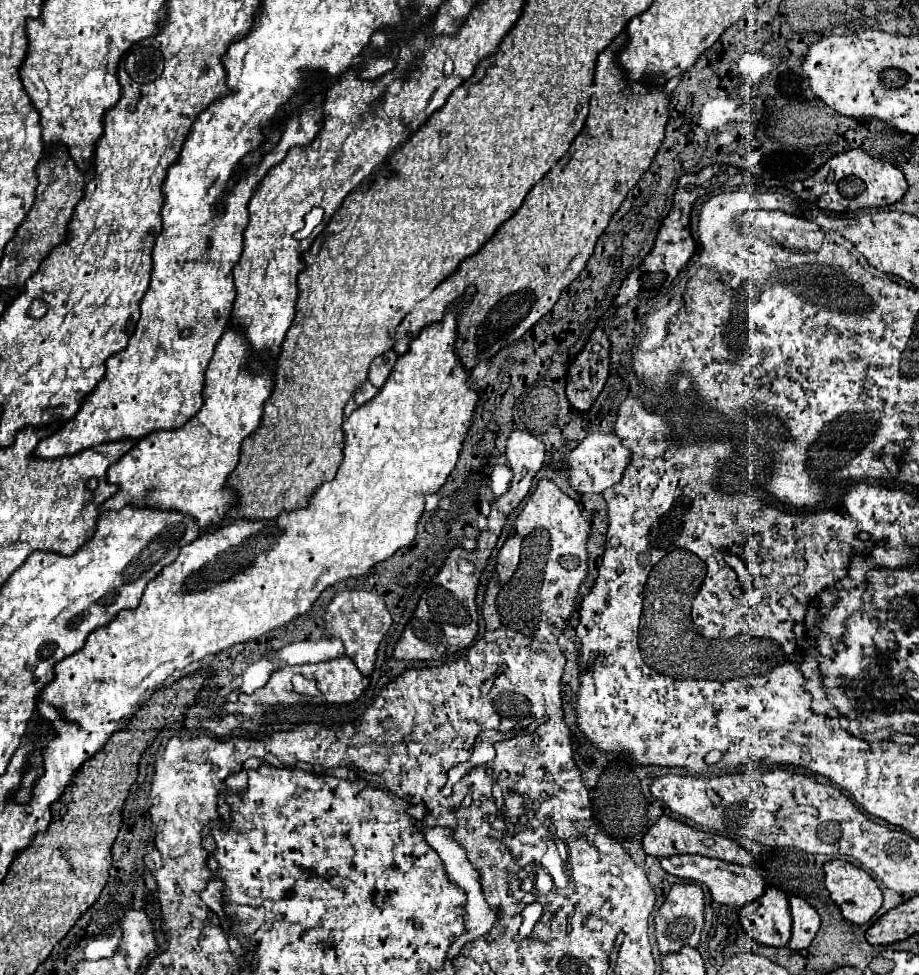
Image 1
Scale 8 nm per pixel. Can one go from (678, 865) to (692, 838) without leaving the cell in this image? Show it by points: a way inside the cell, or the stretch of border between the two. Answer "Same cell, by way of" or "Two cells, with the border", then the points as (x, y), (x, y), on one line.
Two cells, with the border (659, 858), (694, 854), (723, 859), (725, 862), (733, 864), (754, 866)

